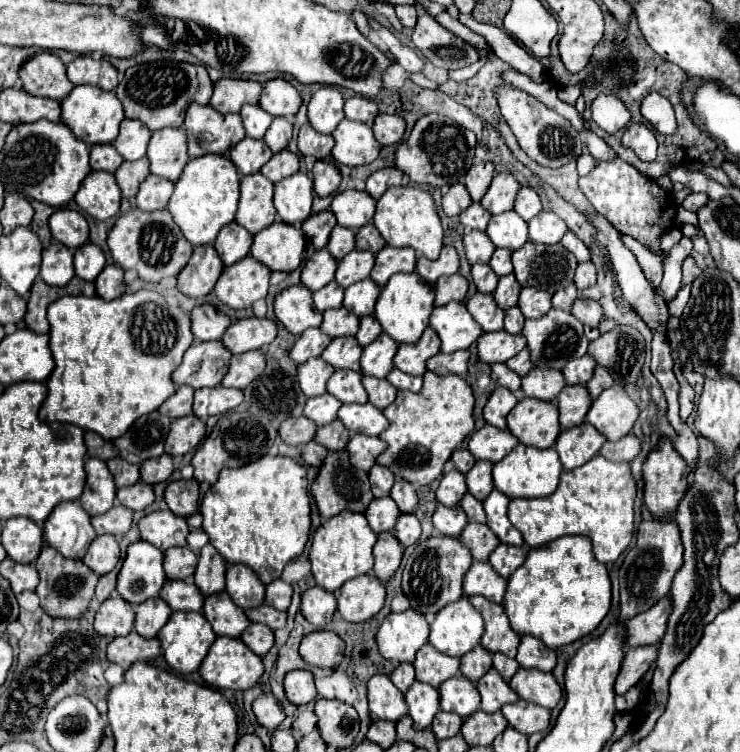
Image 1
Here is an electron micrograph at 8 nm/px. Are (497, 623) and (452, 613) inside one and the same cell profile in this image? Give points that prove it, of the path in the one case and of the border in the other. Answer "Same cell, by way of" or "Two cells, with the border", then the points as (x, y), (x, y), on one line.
Two cells, with the border (468, 597), (470, 604), (480, 612), (485, 622), (485, 632), (481, 643)

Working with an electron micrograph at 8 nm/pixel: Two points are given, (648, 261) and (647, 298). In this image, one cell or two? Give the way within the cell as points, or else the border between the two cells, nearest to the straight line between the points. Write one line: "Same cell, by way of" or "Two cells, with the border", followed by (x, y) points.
Two cells, with the border (621, 235), (620, 238), (623, 244), (637, 257), (636, 259), (645, 278), (654, 288), (657, 288)

